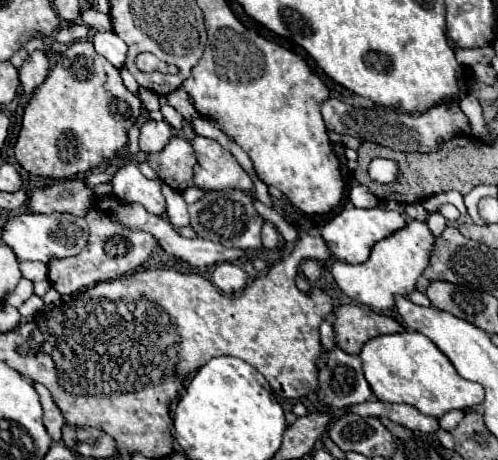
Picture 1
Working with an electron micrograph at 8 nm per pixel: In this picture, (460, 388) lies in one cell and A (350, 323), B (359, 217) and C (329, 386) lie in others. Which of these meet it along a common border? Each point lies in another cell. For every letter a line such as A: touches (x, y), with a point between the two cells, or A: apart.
A: touches (380, 335)
B: apart
C: touches (365, 377)

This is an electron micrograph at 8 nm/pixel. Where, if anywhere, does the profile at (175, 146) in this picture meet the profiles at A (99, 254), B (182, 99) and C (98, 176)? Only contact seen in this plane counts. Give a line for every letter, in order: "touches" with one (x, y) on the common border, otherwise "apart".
A: apart
B: apart
C: apart

